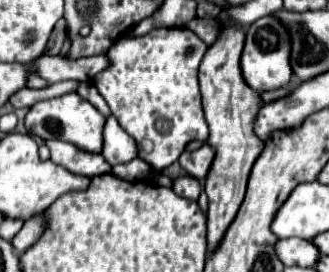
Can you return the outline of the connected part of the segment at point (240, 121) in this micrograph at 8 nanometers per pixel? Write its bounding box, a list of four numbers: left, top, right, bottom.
[200,23,264,251]

